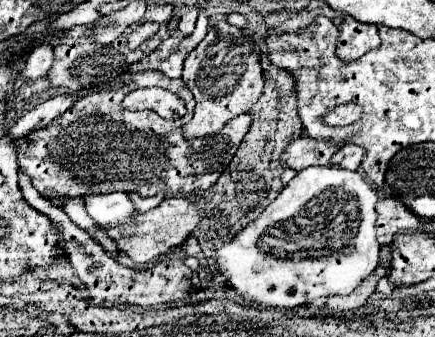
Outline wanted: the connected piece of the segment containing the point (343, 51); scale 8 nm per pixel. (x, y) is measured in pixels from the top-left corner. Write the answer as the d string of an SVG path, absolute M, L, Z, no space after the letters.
M344 17L340 25L340 37L338 37L338 57L340 59L358 59L366 51L380 45L378 29L376 25L360 23L352 17Z

